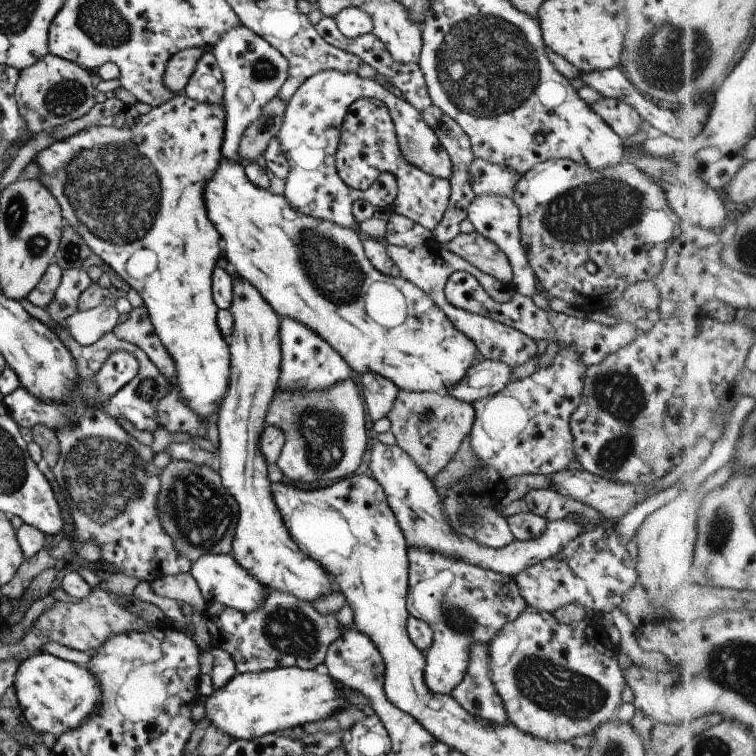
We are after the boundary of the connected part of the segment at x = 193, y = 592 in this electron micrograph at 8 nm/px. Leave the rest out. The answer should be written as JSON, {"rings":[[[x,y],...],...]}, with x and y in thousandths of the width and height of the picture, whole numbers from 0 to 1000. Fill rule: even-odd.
{"rings":[[[251,758],[209,762],[196,774],[200,783],[209,790],[230,795],[239,794],[239,796],[250,799],[254,807],[262,811],[271,807],[272,796]]]}

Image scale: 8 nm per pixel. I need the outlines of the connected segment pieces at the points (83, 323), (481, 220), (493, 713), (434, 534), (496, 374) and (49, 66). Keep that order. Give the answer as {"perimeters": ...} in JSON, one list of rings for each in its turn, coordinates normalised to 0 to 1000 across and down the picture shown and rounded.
{"perimeters":[[[[134,402],[124,409],[99,413],[87,421],[85,429],[97,450],[107,458],[118,458],[148,437],[155,429],[155,418],[151,406]]],[[[635,257],[628,258],[626,265],[618,271],[616,288],[623,294],[628,306],[644,317],[648,317],[659,325],[665,336],[669,336],[671,344],[677,354],[677,378],[681,386],[688,390],[701,393],[708,388],[706,362],[697,347],[694,332],[688,321],[687,279],[676,262],[664,261],[663,258]]],[[[646,851],[622,852],[619,860],[615,889],[594,919],[627,948],[663,959],[671,952],[648,898]]],[[[495,583],[492,595],[488,598],[487,619],[491,622],[489,628],[507,647],[512,669],[525,688],[538,724],[578,731],[589,738],[612,742],[676,765],[690,754],[731,735],[775,697],[772,687],[753,683],[747,687],[724,690],[721,701],[710,712],[698,716],[680,713],[676,720],[649,725],[630,718],[626,713],[614,710],[598,700],[574,640],[563,627],[560,627],[558,622],[546,614],[542,603],[538,603],[524,587],[508,589],[501,583]]],[[[634,474],[604,508],[591,515],[590,521],[623,536],[635,526],[660,519],[673,505],[675,493],[669,481]]],[[[63,69],[46,81],[46,85],[25,94],[19,131],[25,153],[32,159],[34,175],[48,179],[110,153],[127,136],[123,119],[116,94]]]]}

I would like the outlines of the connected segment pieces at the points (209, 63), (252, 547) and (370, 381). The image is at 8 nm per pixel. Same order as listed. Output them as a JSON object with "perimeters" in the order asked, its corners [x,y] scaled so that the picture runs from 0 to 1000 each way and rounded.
{"perimeters":[[[[271,66],[258,82],[258,87],[241,124],[263,138],[286,139],[295,135],[294,101],[284,75]]],[[[313,364],[306,366],[307,390],[303,413],[307,415],[306,447],[300,452],[303,467],[303,503],[295,530],[287,548],[288,574],[288,622],[292,640],[299,651],[315,667],[315,689],[306,716],[304,734],[327,759],[331,759],[348,776],[381,783],[396,794],[409,795],[411,799],[431,783],[446,780],[442,767],[427,757],[425,749],[401,733],[384,713],[378,696],[374,693],[366,671],[361,667],[357,638],[353,636],[353,615],[343,598],[341,579],[351,563],[349,550],[357,529],[366,513],[372,467],[369,450],[369,419],[348,397],[340,382],[324,369]]],[[[480,493],[472,508],[491,556],[509,552],[520,537],[526,513],[511,500],[492,493]]]]}

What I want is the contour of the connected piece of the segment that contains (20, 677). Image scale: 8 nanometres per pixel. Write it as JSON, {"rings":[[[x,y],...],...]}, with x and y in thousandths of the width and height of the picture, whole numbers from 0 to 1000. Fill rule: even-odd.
{"rings":[[[46,862],[25,876],[16,907],[22,925],[21,942],[46,971],[67,968],[75,976],[130,940],[132,913],[124,893],[111,881],[104,884],[62,864]]]}

